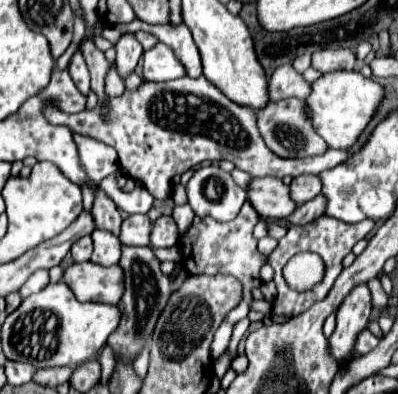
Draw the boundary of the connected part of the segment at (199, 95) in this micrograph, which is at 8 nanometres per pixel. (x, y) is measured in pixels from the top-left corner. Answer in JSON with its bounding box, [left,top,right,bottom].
[46,76,352,200]

